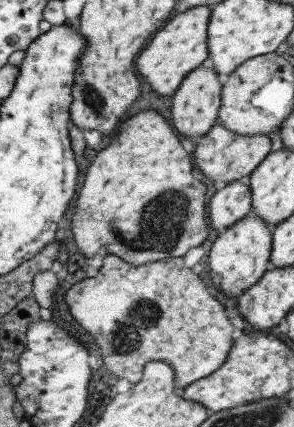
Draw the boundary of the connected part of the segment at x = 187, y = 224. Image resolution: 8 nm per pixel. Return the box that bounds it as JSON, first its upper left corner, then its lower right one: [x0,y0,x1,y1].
[71,109,209,266]

